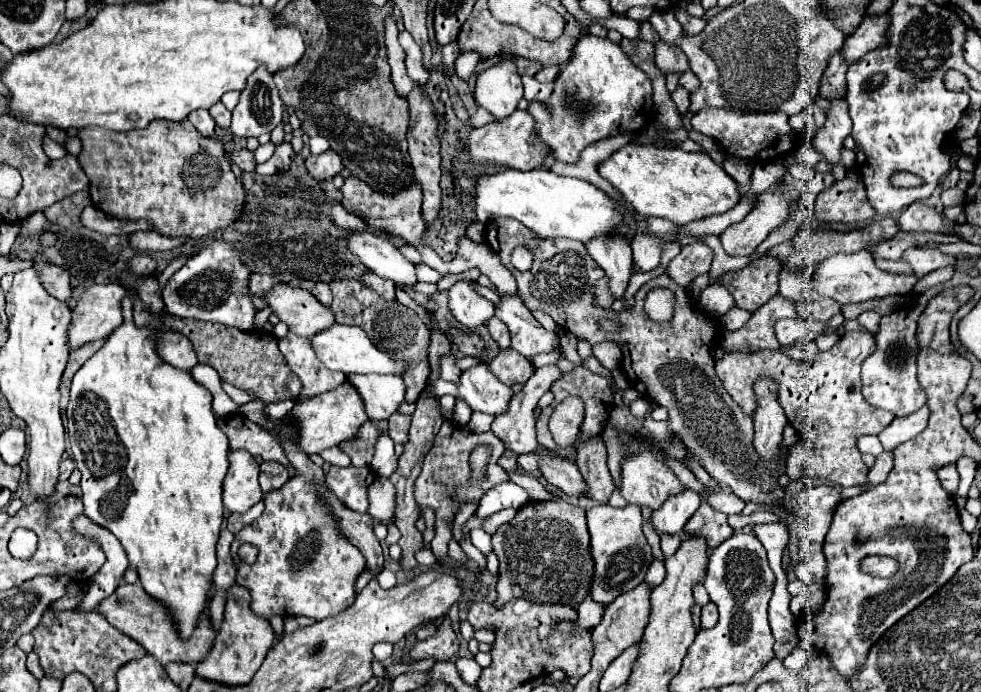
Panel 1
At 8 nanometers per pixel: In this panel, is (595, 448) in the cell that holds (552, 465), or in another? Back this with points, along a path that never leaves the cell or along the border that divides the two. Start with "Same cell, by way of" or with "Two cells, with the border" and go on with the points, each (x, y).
Two cells, with the border (575, 463), (577, 465), (577, 468), (579, 469), (579, 472), (581, 473), (581, 476), (585, 479), (585, 484), (588, 486), (586, 497)

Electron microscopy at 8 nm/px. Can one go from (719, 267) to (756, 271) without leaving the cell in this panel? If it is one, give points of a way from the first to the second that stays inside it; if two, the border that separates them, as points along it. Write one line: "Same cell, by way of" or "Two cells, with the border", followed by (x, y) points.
Two cells, with the border (721, 284), (720, 279), (725, 274), (741, 270), (741, 268), (745, 268), (745, 266), (751, 264), (751, 262), (753, 262), (753, 260), (755, 259)

